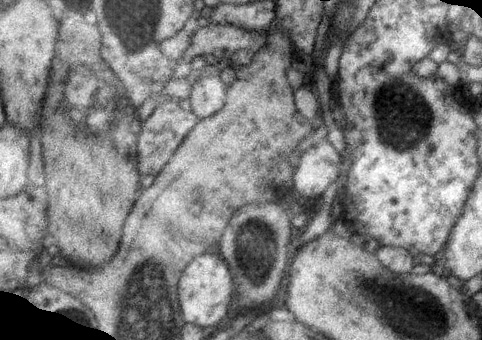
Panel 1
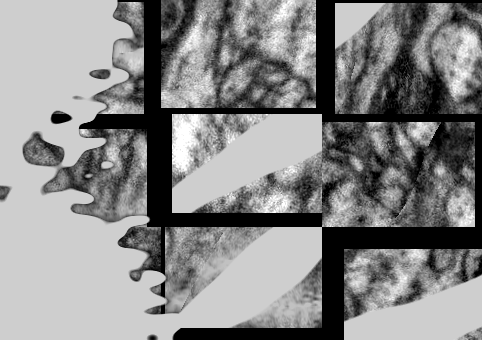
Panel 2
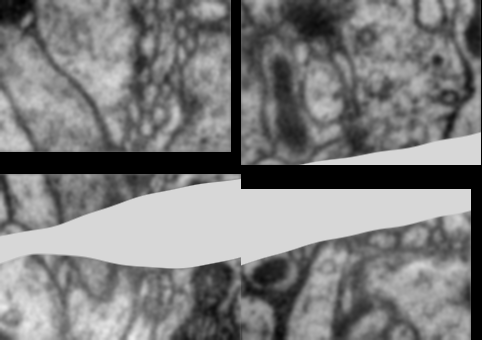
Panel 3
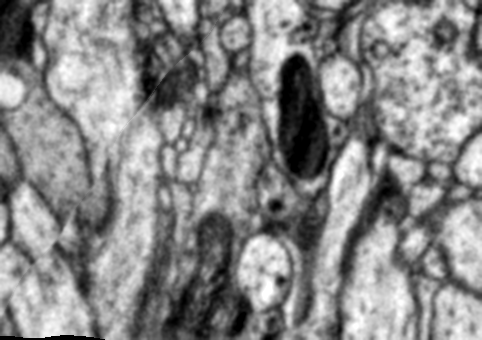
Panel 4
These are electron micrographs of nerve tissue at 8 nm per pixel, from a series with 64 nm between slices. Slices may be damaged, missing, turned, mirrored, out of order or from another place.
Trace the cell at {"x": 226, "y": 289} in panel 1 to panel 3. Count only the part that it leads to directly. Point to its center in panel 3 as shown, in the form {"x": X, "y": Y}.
{"x": 248, "y": 325}

